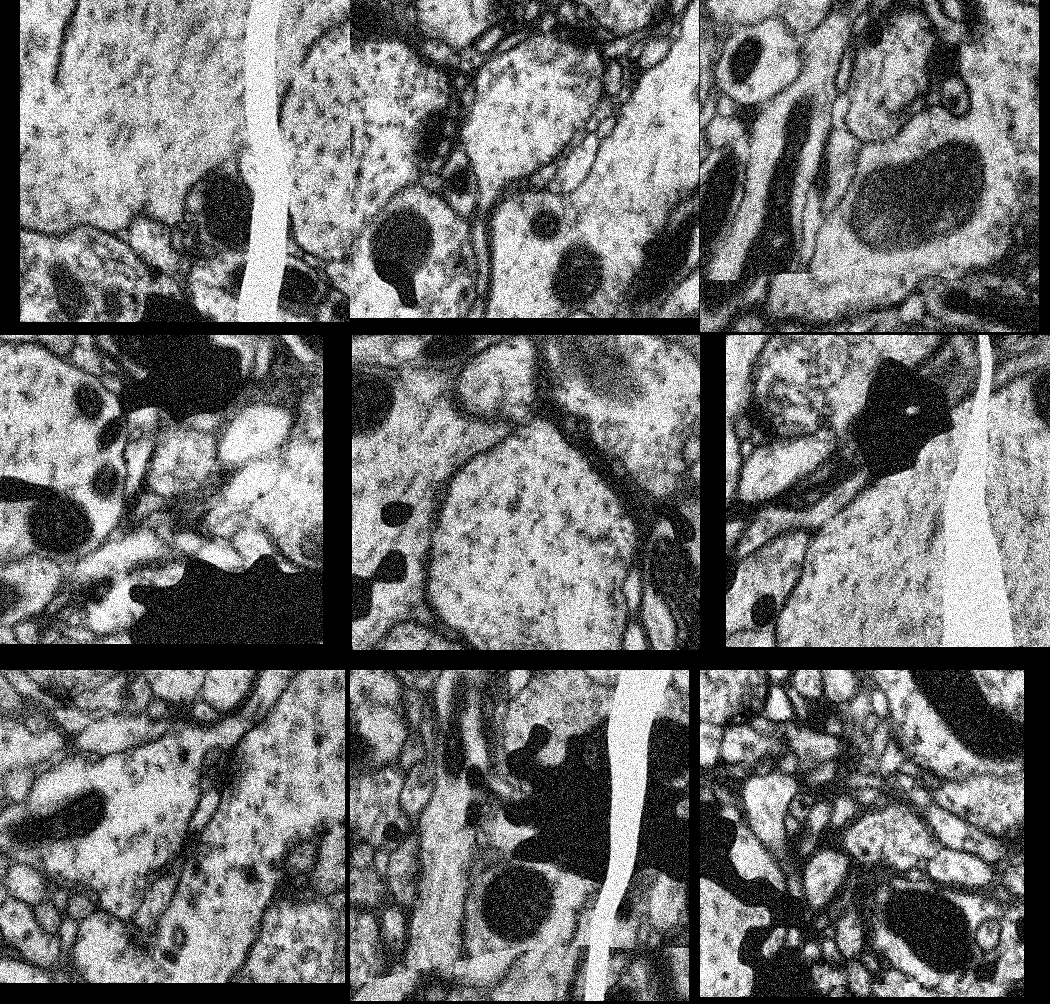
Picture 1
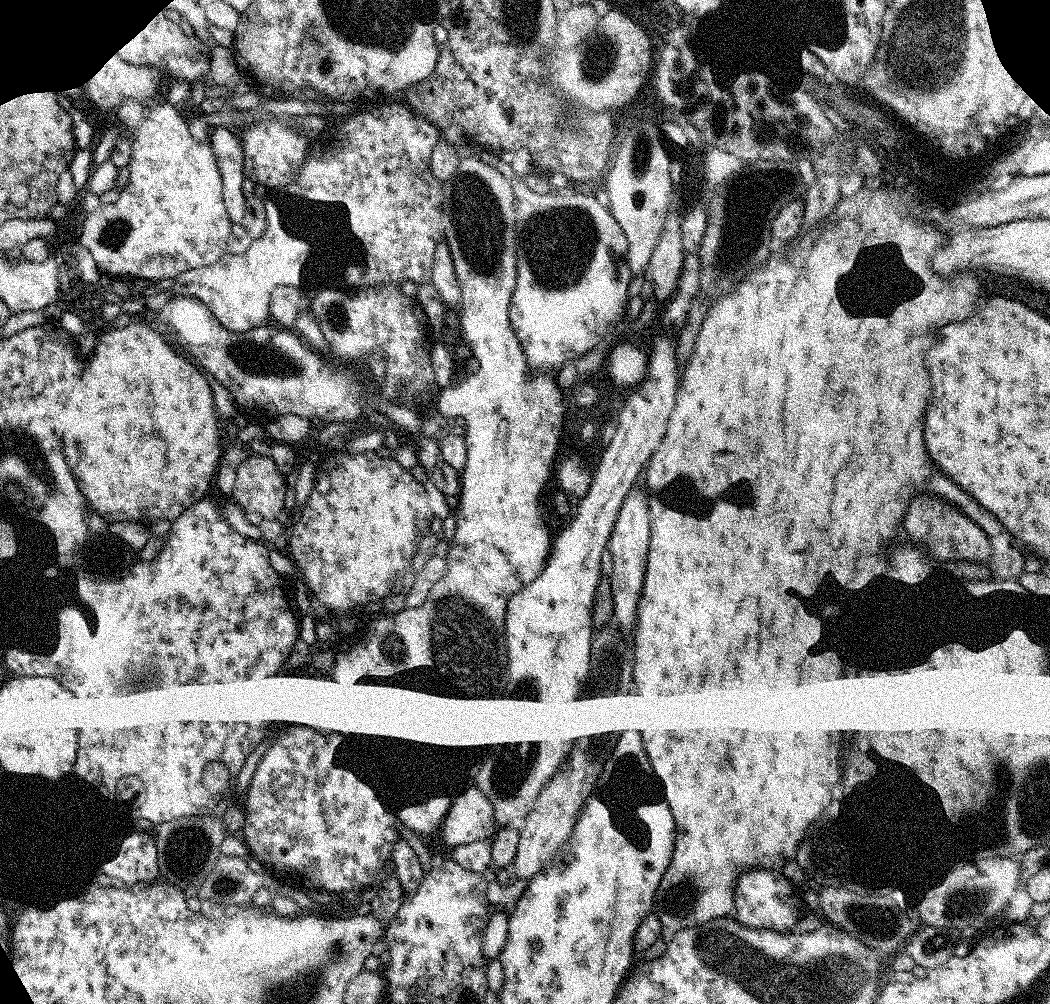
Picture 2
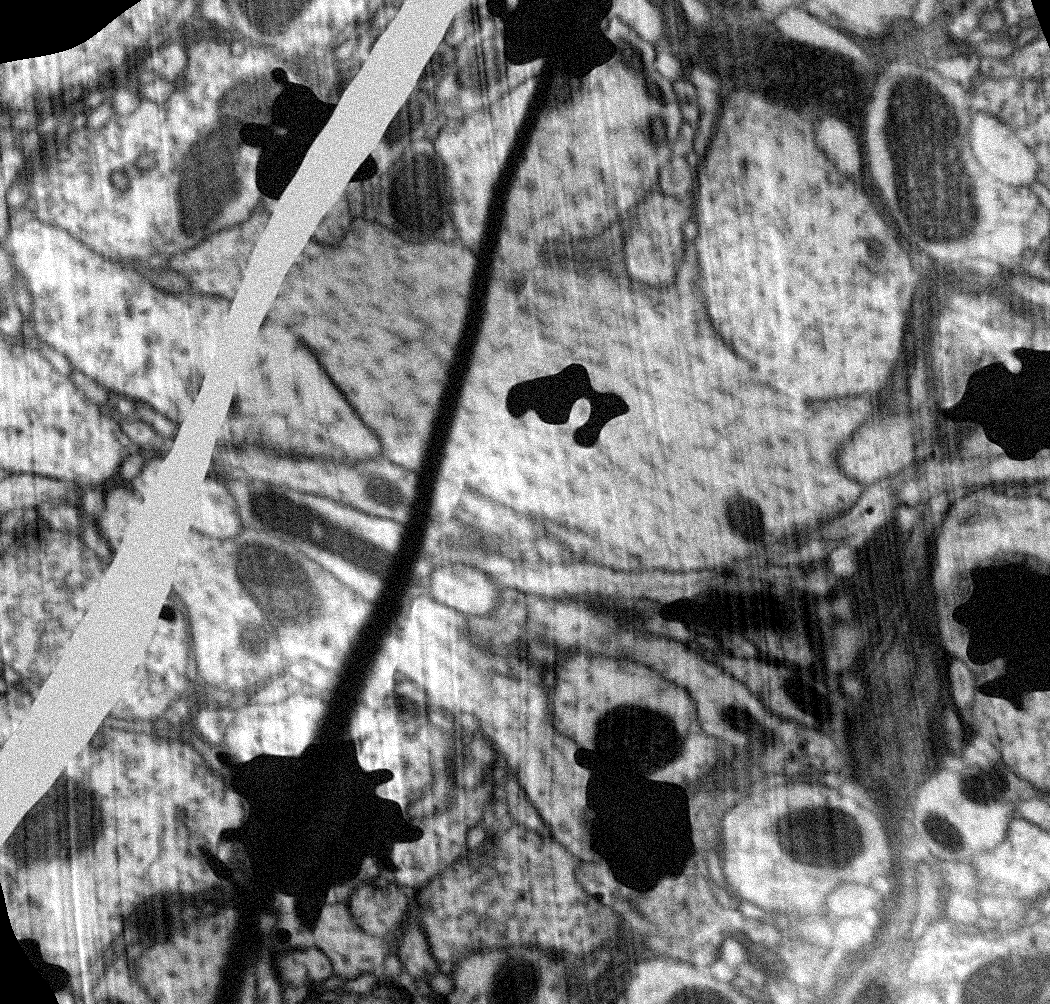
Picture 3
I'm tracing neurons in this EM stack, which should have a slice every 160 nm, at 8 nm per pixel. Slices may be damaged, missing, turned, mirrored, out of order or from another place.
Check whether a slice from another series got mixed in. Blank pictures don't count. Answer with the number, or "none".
none

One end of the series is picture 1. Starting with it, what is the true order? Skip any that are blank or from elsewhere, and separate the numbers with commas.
1, 3, 2

